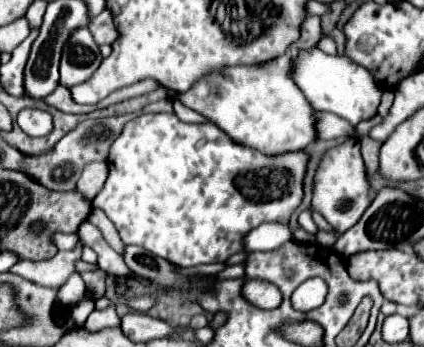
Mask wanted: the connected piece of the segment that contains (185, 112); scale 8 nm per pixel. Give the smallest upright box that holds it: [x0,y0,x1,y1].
[171,94,207,124]

